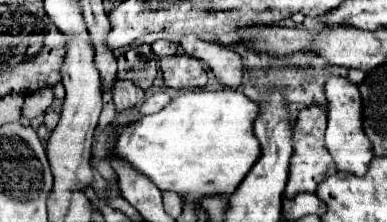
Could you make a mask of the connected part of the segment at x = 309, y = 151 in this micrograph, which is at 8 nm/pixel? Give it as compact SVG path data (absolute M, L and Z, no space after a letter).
M311 104L303 108L297 114L295 126L293 126L293 158L289 166L289 180L285 186L285 198L293 198L301 192L315 192L317 186L331 174L337 172L337 166L333 168L333 158L325 150L325 128L327 128L327 112L319 104Z

